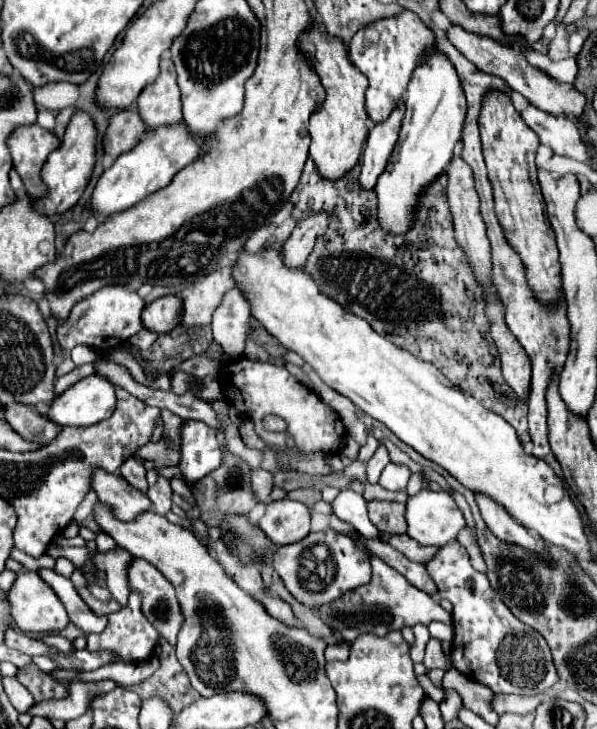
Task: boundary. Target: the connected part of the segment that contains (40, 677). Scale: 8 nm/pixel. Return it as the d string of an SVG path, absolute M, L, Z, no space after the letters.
M33 663L18 670L17 679L23 683L34 701L43 701L51 697L65 697L69 683L55 681L49 673L44 673Z

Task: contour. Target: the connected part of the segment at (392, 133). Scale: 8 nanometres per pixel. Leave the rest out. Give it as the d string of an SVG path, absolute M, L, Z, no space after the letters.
M399 101L385 121L375 123L373 129L369 129L369 137L365 141L363 159L361 159L361 177L359 177L363 187L367 189L375 187L379 173L385 169L389 161L391 149L395 147L403 115L405 115L405 101Z

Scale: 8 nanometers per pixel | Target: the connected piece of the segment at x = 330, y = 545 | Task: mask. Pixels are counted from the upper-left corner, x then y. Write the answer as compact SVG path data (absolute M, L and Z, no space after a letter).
M333 529L309 533L297 543L279 547L273 559L273 567L281 575L289 593L301 605L311 609L319 609L321 605L333 603L335 599L343 597L343 593L371 581L371 565L367 553L355 549L351 539Z

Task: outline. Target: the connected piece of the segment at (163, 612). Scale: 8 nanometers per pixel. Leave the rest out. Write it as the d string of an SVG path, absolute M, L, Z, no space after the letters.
M135 559L129 569L131 589L143 597L143 613L149 623L171 645L177 643L177 633L183 625L183 611L175 597L173 583L151 563Z

